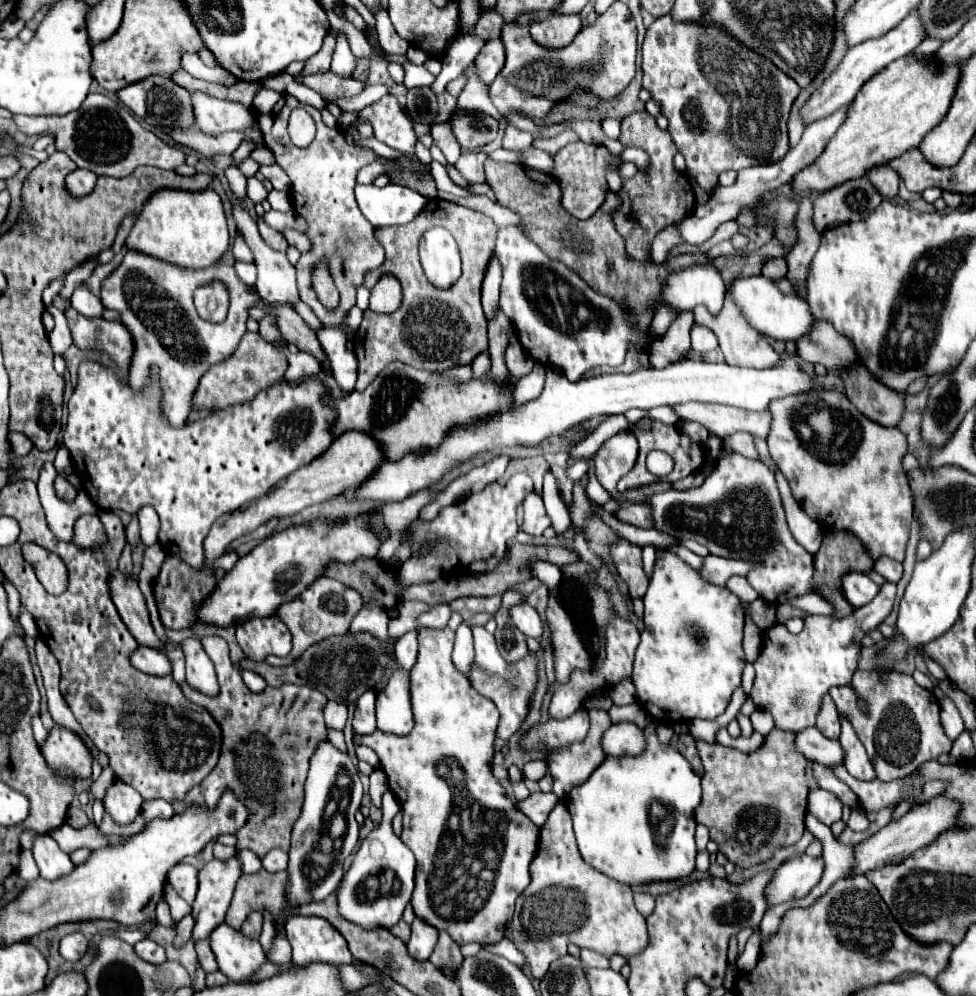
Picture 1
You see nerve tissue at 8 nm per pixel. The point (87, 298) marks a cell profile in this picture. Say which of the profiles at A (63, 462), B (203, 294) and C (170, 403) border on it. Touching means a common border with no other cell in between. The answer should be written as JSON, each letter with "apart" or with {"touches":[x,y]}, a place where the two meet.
{"A":"apart","B":"apart","C":{"touches":[103,302]}}

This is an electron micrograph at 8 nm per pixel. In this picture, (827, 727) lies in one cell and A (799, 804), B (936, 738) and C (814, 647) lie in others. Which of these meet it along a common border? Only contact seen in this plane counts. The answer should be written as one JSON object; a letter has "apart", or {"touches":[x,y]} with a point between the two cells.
{"A":"apart","B":{"touches":[835,707]},"C":{"touches":[820,709]}}

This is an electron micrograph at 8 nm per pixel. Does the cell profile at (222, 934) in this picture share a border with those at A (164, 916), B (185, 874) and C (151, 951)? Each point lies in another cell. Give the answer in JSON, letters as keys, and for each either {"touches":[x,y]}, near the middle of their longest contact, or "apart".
{"A":"apart","B":"apart","C":"apart"}

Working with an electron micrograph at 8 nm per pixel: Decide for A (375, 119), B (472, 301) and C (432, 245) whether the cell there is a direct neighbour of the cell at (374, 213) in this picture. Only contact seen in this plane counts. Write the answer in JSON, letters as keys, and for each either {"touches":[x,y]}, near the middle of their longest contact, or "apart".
{"A":"apart","B":{"touches":[403,224]},"C":"apart"}

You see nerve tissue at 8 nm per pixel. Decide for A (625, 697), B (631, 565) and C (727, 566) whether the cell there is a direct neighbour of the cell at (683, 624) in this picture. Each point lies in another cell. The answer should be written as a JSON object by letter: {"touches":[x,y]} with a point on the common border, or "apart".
{"A":{"touches":[634,689]},"B":{"touches":[646,588]},"C":{"touches":[708,580]}}

